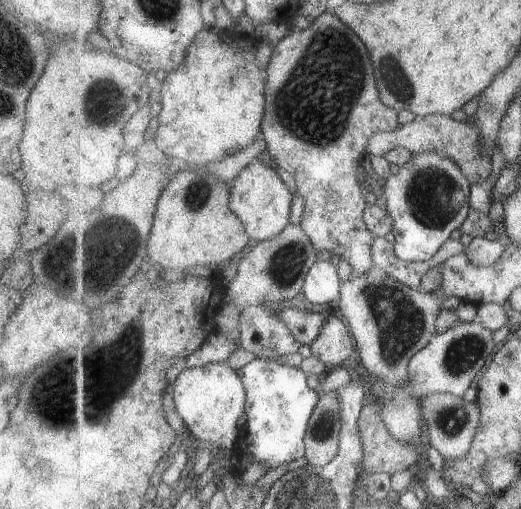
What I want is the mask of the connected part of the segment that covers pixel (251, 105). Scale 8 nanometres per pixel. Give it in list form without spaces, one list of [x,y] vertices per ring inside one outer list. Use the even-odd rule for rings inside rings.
[[[204,29],[196,36],[194,44],[189,48],[189,54],[187,60],[183,63],[183,66],[179,70],[171,71],[171,74],[167,76],[165,80],[165,86],[163,86],[163,102],[161,102],[163,108],[158,114],[158,126],[155,131],[154,139],[158,142],[159,148],[166,152],[169,158],[175,158],[188,162],[190,166],[205,166],[208,163],[214,161],[223,160],[227,156],[232,156],[241,150],[247,148],[251,144],[254,144],[261,136],[263,127],[263,118],[265,118],[266,112],[266,80],[267,74],[265,68],[259,68],[257,64],[257,48],[259,41],[253,36],[247,36],[240,33],[233,32],[232,30],[221,31],[217,29]]]

